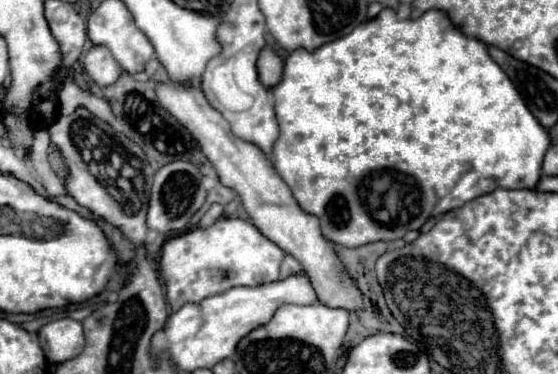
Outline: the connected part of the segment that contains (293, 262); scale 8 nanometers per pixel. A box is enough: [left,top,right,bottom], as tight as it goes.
[281,255,303,279]

